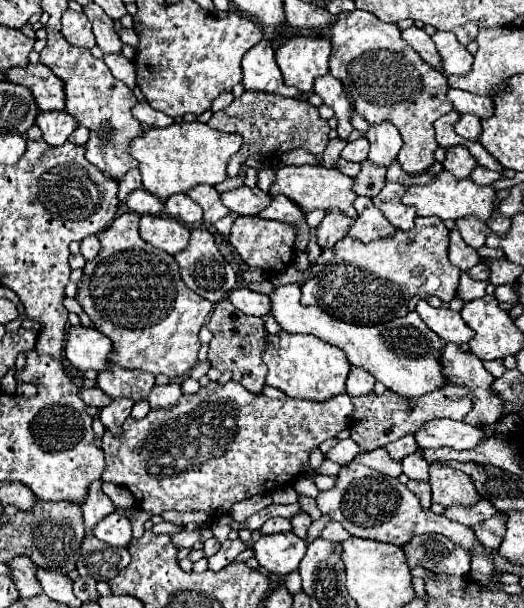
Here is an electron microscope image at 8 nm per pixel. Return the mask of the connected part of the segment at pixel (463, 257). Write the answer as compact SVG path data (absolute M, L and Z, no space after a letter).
M458 231L450 233L450 247L448 247L448 257L450 261L460 267L462 271L468 271L470 267L474 267L480 261L480 255L476 253L474 247L466 245L466 241L460 237Z

